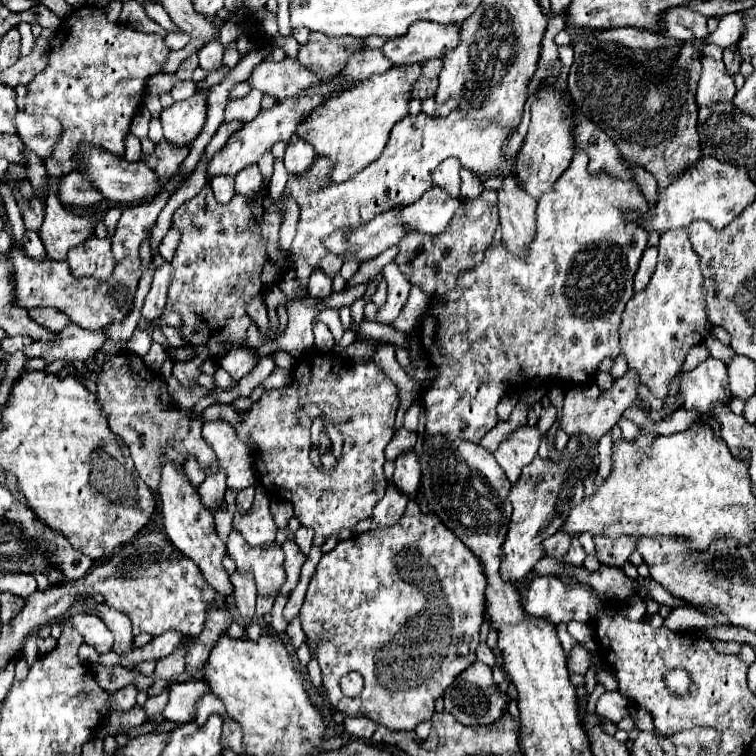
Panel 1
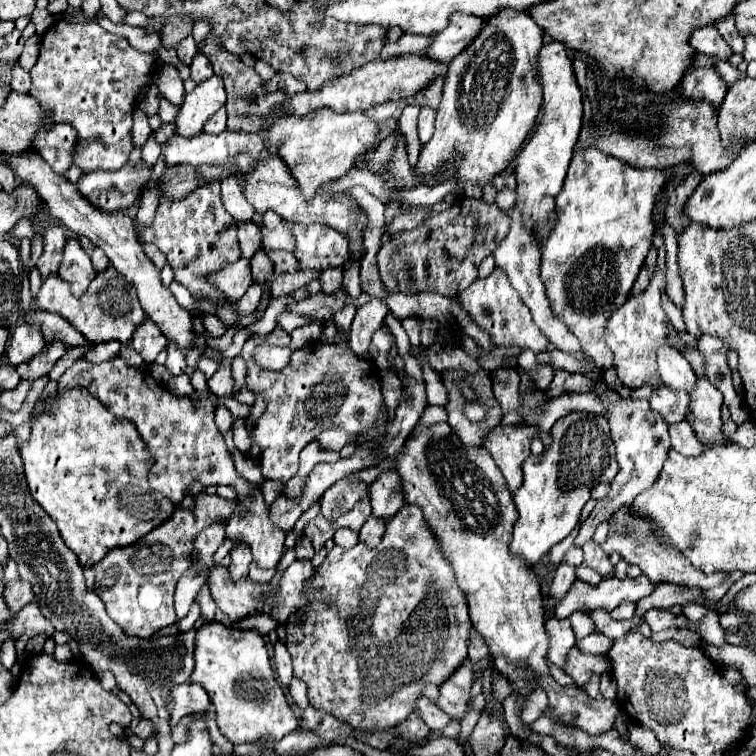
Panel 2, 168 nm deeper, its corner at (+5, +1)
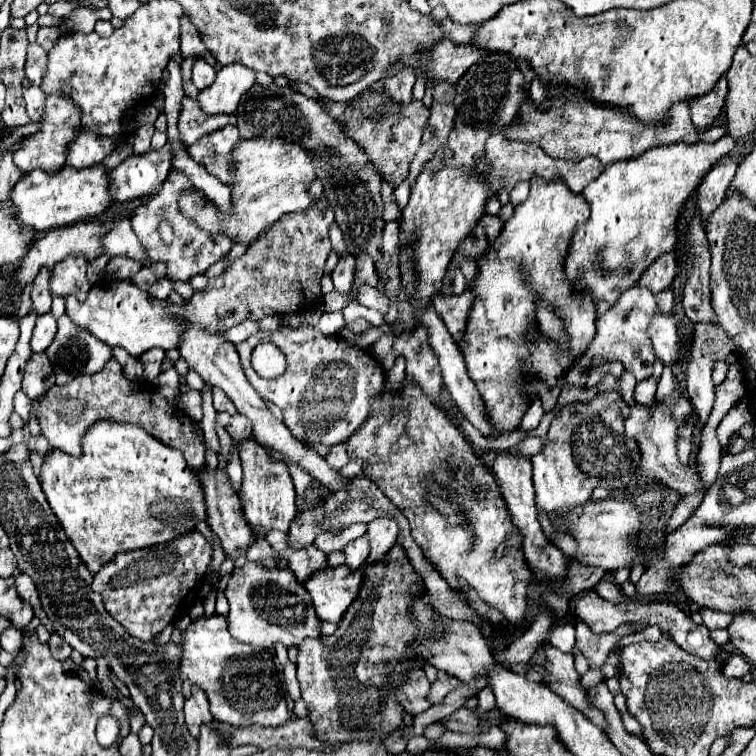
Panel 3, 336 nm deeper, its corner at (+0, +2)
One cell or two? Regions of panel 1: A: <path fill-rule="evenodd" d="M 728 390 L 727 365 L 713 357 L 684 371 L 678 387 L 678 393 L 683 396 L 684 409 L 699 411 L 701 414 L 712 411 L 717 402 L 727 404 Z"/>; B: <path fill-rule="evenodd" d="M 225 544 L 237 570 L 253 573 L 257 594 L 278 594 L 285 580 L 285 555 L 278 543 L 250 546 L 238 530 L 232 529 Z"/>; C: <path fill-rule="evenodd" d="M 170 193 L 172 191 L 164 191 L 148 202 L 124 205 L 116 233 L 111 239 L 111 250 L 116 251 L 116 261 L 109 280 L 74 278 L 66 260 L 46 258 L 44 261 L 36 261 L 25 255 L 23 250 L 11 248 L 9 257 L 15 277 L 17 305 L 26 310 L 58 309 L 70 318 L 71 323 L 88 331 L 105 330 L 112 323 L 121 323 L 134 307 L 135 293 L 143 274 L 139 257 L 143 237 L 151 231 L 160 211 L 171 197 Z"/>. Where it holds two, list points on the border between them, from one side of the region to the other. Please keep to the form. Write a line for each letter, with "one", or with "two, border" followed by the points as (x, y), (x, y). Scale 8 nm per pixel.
A: one
B: one
C: one

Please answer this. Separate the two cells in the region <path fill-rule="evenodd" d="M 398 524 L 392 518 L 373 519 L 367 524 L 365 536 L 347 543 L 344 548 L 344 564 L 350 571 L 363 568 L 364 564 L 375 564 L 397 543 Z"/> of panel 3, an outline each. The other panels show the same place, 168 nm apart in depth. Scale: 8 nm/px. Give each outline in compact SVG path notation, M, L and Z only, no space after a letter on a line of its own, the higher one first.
M392 518L373 519L367 524L365 537L369 540L370 553L365 564L375 564L397 543L398 524Z
M365 536L358 537L348 542L344 548L342 553L345 556L344 564L348 566L350 571L361 569L369 558L369 553L369 540Z

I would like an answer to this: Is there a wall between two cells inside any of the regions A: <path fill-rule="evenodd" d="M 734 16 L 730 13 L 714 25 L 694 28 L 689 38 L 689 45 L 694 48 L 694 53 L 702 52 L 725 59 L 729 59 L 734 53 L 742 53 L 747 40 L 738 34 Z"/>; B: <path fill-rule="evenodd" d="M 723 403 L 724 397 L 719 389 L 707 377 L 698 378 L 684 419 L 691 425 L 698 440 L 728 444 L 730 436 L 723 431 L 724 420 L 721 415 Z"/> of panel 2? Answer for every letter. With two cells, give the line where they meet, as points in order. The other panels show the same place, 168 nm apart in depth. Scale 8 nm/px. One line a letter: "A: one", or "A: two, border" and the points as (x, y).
A: two, border (714, 24), (718, 33), (733, 53)
B: one

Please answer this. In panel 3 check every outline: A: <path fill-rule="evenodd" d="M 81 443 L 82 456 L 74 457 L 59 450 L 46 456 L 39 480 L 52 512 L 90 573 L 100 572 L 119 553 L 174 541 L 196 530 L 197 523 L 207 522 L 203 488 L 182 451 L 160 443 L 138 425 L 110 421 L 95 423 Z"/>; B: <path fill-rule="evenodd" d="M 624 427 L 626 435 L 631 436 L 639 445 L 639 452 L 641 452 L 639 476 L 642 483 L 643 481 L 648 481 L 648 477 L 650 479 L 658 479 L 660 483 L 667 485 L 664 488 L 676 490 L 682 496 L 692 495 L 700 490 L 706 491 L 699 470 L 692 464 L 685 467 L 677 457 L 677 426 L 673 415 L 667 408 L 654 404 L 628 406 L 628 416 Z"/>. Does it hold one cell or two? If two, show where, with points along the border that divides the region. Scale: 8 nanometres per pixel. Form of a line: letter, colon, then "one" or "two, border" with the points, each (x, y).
A: one
B: one

